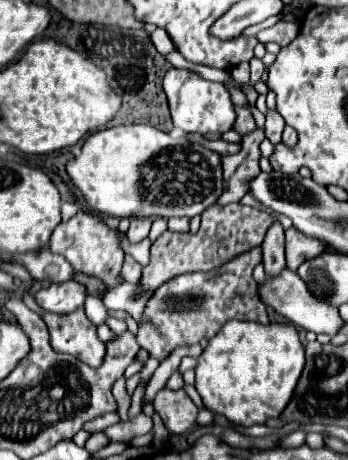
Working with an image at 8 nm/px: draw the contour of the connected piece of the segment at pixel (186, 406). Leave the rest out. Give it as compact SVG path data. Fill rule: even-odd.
M184 388L160 390L154 398L154 410L164 420L170 434L184 434L196 422L196 404L190 400Z

